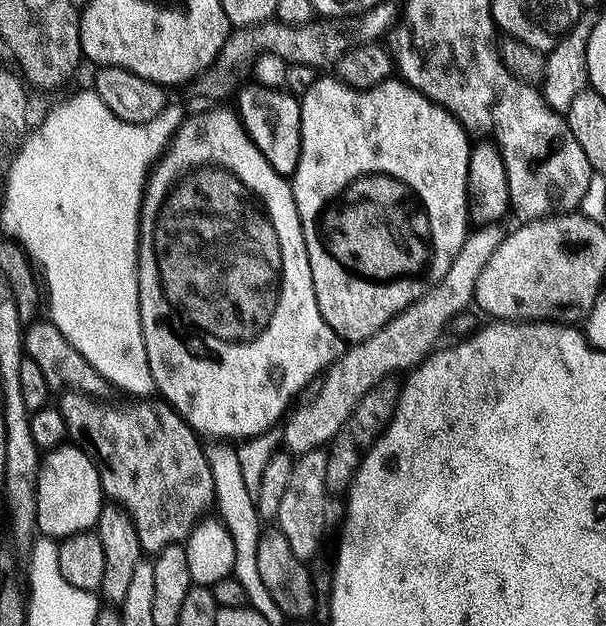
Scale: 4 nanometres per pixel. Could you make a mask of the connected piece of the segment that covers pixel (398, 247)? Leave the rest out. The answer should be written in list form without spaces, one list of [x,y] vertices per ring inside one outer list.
[[[322,74],[319,80],[314,80],[306,88],[306,93],[301,93],[300,96],[300,120],[303,125],[310,124],[307,128],[303,127],[300,132],[300,139],[298,145],[300,146],[300,154],[298,155],[298,165],[292,177],[292,187],[294,189],[294,201],[296,202],[296,210],[298,217],[302,223],[302,233],[304,234],[304,242],[308,250],[308,262],[312,266],[312,286],[316,294],[316,302],[320,306],[320,314],[324,318],[324,322],[331,330],[341,336],[343,341],[357,342],[359,340],[366,340],[372,334],[376,334],[376,330],[382,327],[395,316],[397,312],[403,312],[408,305],[416,303],[416,301],[423,296],[425,292],[433,285],[440,282],[440,278],[444,278],[444,274],[448,274],[448,266],[452,266],[452,258],[456,254],[460,254],[460,246],[464,246],[468,229],[471,227],[472,221],[470,218],[470,211],[468,210],[468,202],[466,201],[466,187],[468,186],[468,158],[470,157],[470,150],[472,147],[471,137],[468,135],[462,123],[456,119],[448,110],[444,110],[436,102],[432,102],[424,94],[420,94],[416,89],[411,88],[409,84],[403,82],[398,78],[391,78],[385,80],[384,83],[376,85],[375,88],[357,89],[350,88],[343,80],[335,78],[330,74]]]

